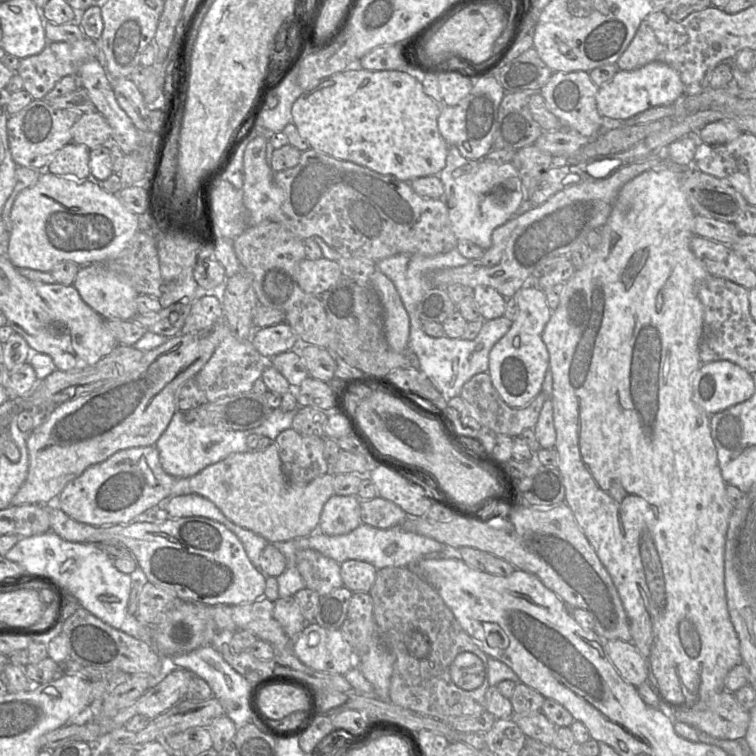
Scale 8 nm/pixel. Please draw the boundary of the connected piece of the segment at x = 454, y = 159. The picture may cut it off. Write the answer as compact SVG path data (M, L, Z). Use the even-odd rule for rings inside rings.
M449 146L446 166L439 178L444 185L444 201L457 239L489 249L493 231L515 216L522 203L523 185L517 169L512 163L496 163L486 157L479 160L467 159L457 147Z

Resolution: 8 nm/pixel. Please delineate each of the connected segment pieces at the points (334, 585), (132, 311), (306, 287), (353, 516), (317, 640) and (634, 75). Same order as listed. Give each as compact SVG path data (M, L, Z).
M299 550L296 554L296 566L306 588L316 591L320 596L344 586L340 564L316 550Z
M102 264L80 266L73 282L82 300L105 320L132 320L137 314L136 298L139 295L132 285L118 273Z
M324 257L317 260L304 258L297 267L297 282L300 288L308 294L320 296L342 277L339 264Z
M333 494L324 504L318 530L325 535L347 534L361 524L360 499Z
M316 622L307 623L303 630L292 639L290 651L305 665L310 668L345 675L355 663L355 652L351 645L344 639L340 629L327 629Z
M656 61L632 71L618 70L610 81L598 88L596 106L603 118L628 119L653 107L672 105L684 95L677 71Z

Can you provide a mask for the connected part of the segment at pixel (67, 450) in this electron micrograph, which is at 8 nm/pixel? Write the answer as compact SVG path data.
M222 317L213 325L197 332L168 338L161 346L144 352L136 368L128 374L109 381L88 394L57 405L45 423L27 434L28 476L13 497L11 505L54 504L65 486L79 477L88 467L107 460L120 450L154 446L177 411L176 395L180 387L188 379L196 376L211 358L219 343L230 333L230 328Z

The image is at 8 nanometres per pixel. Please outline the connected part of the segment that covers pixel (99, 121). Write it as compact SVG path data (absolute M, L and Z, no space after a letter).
M84 113L71 128L72 142L83 144L90 150L111 143L111 128L99 113Z

